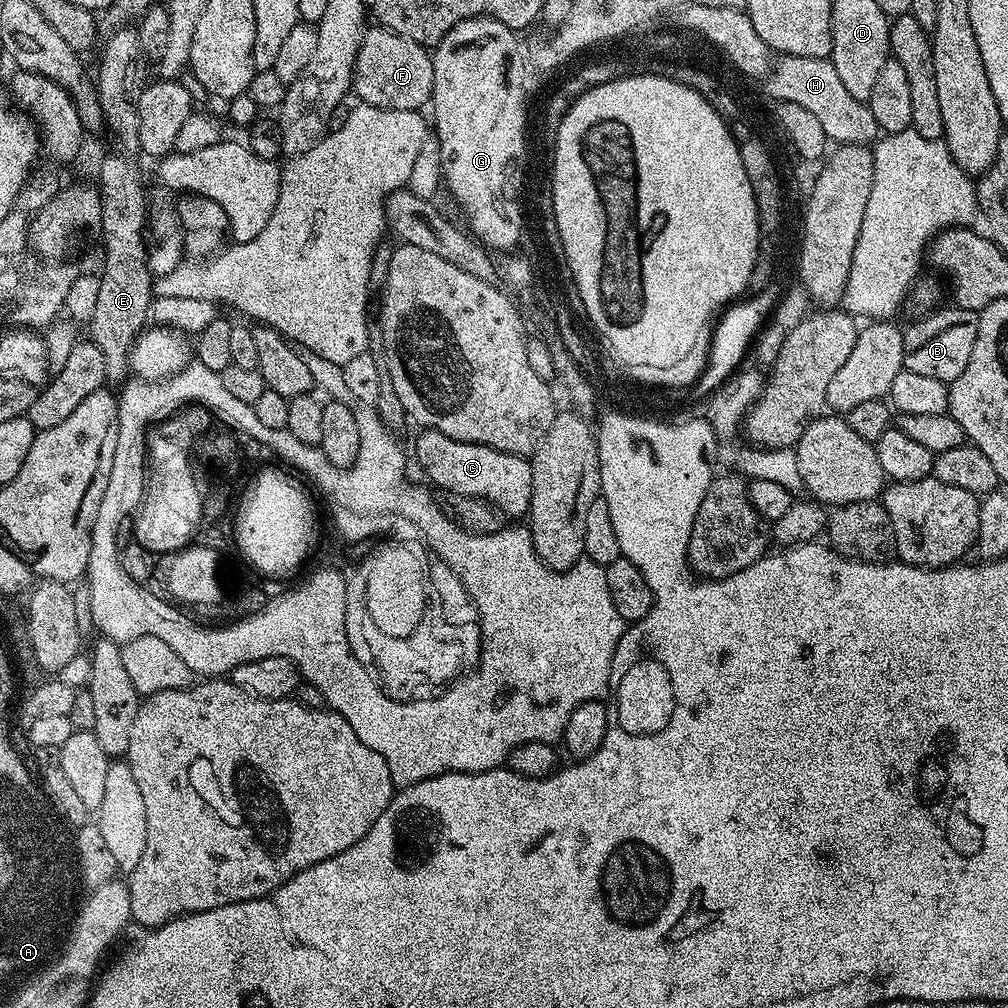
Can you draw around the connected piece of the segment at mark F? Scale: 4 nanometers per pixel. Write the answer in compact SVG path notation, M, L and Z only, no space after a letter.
M369 27L358 50L352 87L355 99L370 106L407 112L423 109L423 104L425 107L431 101L434 90L432 52L418 41L397 36L388 28Z

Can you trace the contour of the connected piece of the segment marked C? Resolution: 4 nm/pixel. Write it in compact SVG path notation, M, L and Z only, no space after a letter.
M433 428L423 429L416 440L416 460L440 488L457 492L460 498L486 500L505 517L523 517L532 501L532 466L525 457L506 454L481 444L446 438Z

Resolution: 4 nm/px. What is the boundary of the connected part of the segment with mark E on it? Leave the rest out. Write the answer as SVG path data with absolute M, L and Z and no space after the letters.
M108 156L100 164L100 191L102 214L101 233L104 238L104 273L96 288L96 301L92 304L92 321L88 324L91 343L102 350L106 358L106 381L109 385L119 385L130 376L129 356L135 342L139 339L150 320L152 310L153 275L148 269L149 245L144 244L144 223L148 220L148 204L144 201L144 184L140 181L140 168L128 156Z

